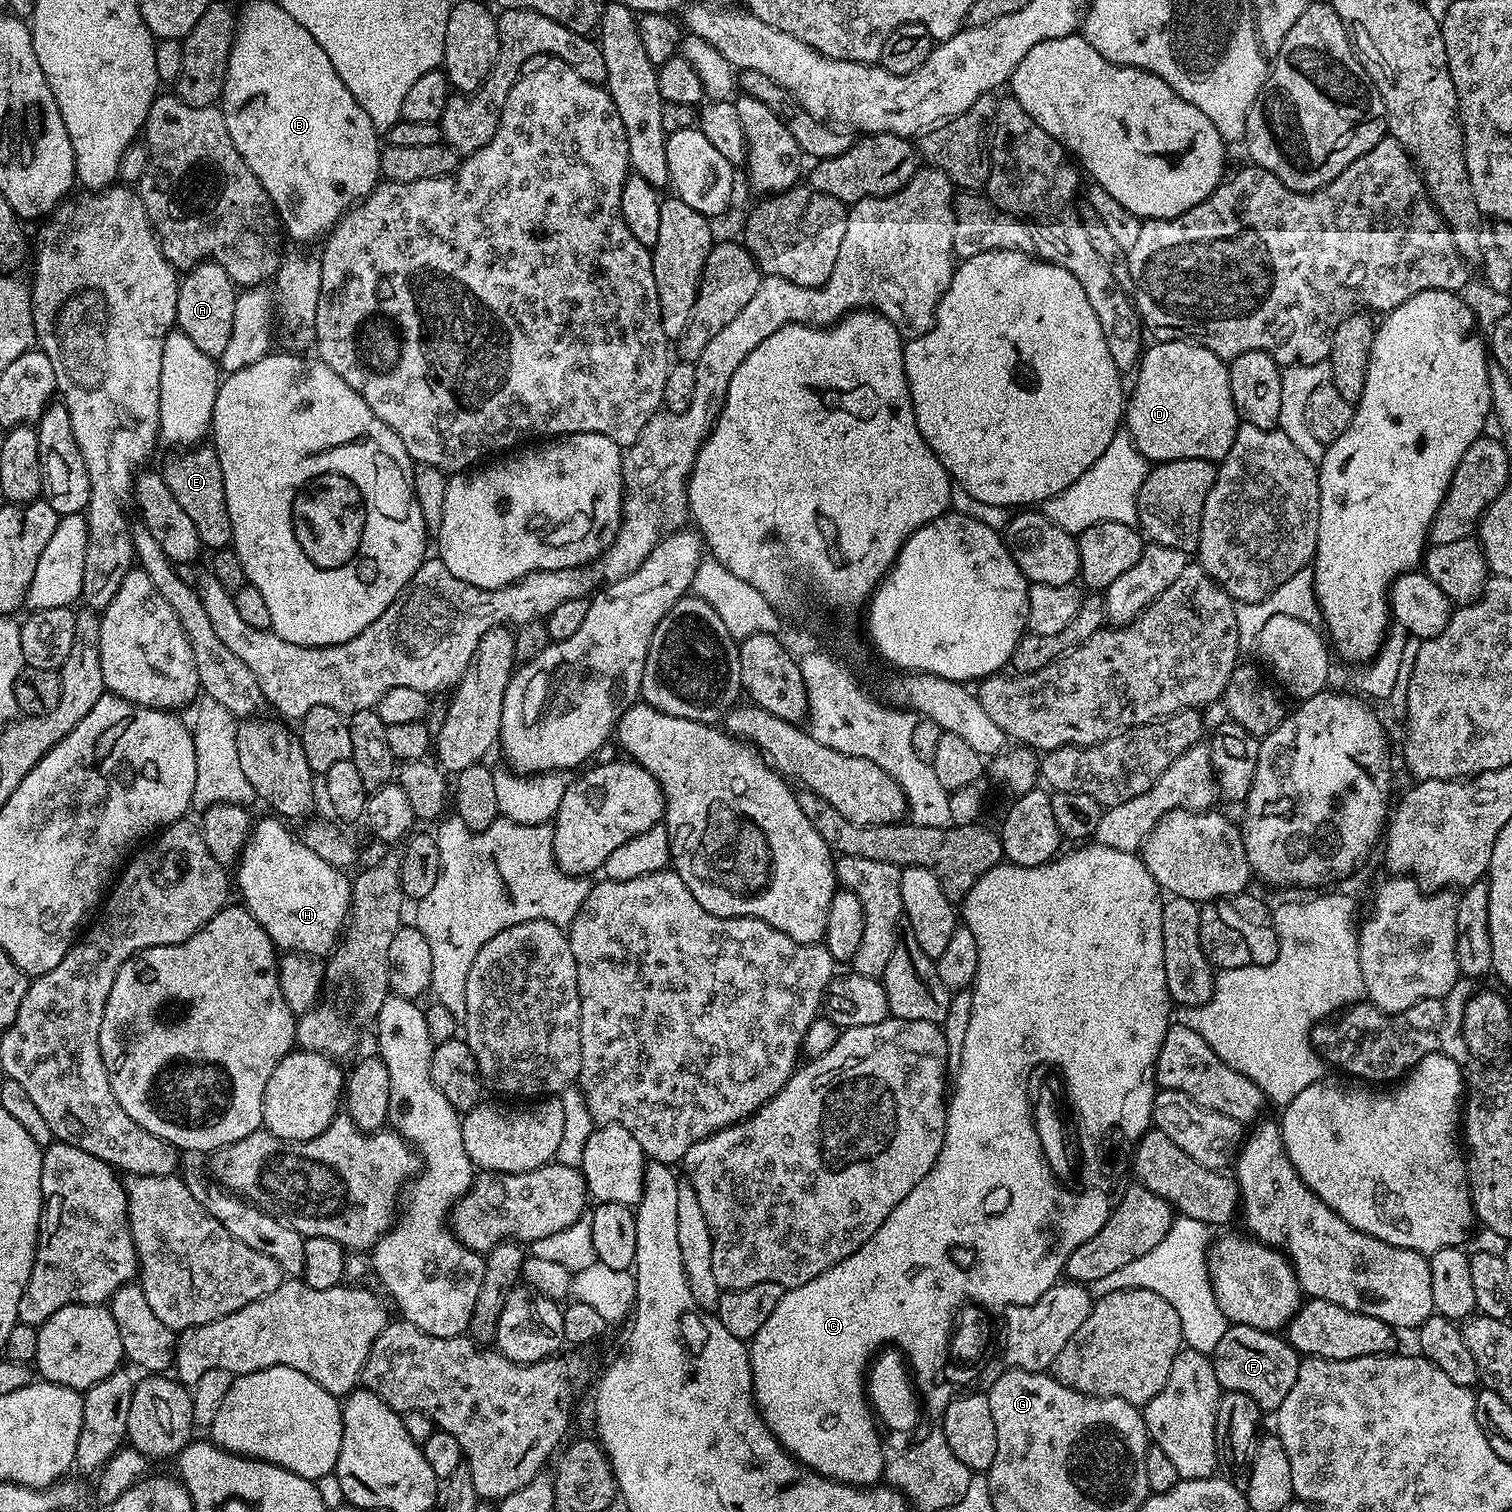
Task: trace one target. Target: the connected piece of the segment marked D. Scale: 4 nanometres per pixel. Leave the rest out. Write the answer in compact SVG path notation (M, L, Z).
M1161 340L1153 343L1153 348L1149 347L1141 355L1138 367L1135 369L1136 385L1130 388L1130 395L1126 400L1126 411L1123 423L1126 425L1126 431L1132 435L1134 446L1144 455L1144 459L1149 462L1163 462L1165 460L1181 460L1182 458L1202 458L1219 462L1224 459L1224 455L1234 446L1234 434L1238 427L1238 417L1234 398L1230 394L1230 378L1228 377L1228 364L1218 358L1218 354L1212 352L1211 347L1205 346L1200 342L1190 340Z

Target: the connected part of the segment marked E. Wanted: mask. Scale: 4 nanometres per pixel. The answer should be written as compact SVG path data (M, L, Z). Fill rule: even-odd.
M192 446L181 456L176 456L165 468L162 475L166 486L170 486L170 494L178 498L178 506L186 510L186 514L194 521L198 530L198 538L205 549L215 550L227 548L232 543L232 527L230 514L226 510L226 490L222 478L222 462L218 462L215 447Z

